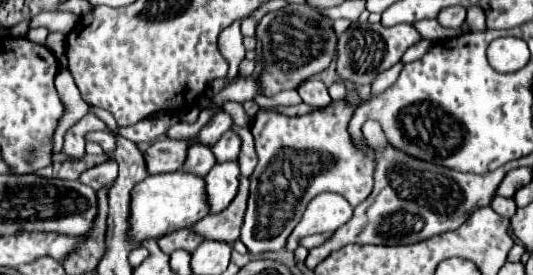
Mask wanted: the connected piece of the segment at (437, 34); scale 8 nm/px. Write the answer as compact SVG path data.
M433 19L433 21L417 21L417 23L415 23L415 27L421 31L421 35L423 35L425 39L431 39L431 41L451 39L451 37L455 37L455 35L459 35L459 33L469 31L469 27L466 22L463 23L459 31L455 31L455 29L445 29L445 27L441 27L435 19Z

